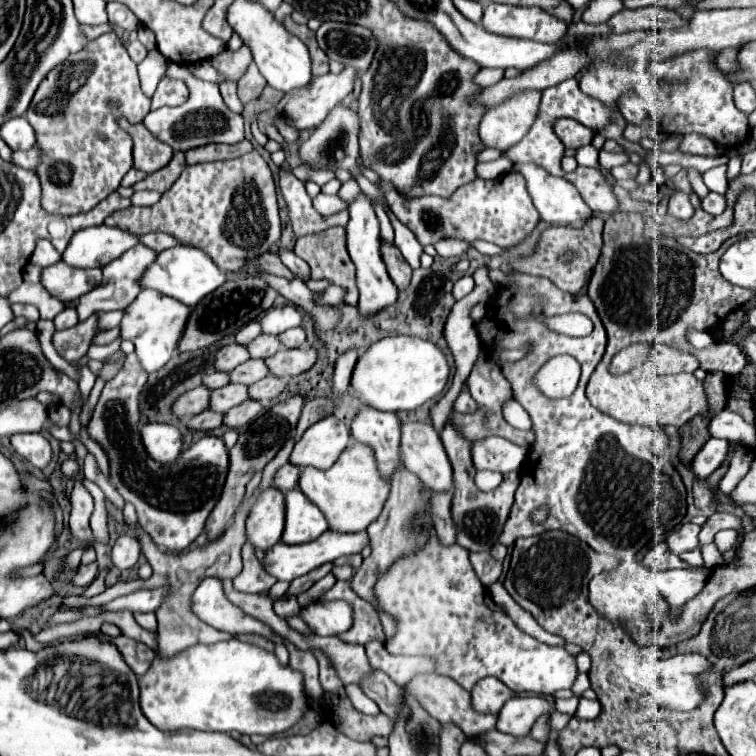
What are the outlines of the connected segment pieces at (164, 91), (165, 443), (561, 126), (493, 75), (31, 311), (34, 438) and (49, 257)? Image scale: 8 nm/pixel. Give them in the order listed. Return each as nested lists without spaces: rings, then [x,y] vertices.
[[[160,80],[154,96],[152,96],[152,110],[162,106],[180,106],[188,100],[188,88],[180,80]]]
[[[150,422],[142,428],[142,440],[148,448],[148,454],[162,464],[176,460],[182,450],[182,432],[176,424]]]
[[[556,120],[554,128],[556,128],[556,134],[560,136],[562,144],[566,148],[574,148],[574,150],[584,144],[590,144],[592,136],[594,136],[594,132],[590,128],[576,124],[576,120]]]
[[[484,68],[474,76],[474,84],[480,84],[480,88],[488,84],[496,84],[496,80],[502,80],[502,76],[504,76],[502,68]]]
[[[14,304],[12,310],[14,310],[16,316],[24,316],[24,318],[34,320],[34,322],[40,318],[40,312],[38,312],[38,308],[34,304]]]
[[[18,434],[10,438],[12,448],[38,470],[44,470],[52,460],[52,446],[42,434]]]
[[[40,240],[30,260],[32,260],[34,264],[38,264],[38,266],[46,268],[46,266],[50,266],[50,264],[58,262],[58,258],[60,258],[60,254],[54,250],[54,246],[52,246],[48,240]]]

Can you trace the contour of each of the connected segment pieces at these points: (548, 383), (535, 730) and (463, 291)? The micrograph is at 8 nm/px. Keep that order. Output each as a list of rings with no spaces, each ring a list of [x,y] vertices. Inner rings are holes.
[[[556,356],[540,368],[534,376],[534,382],[544,395],[555,398],[565,398],[576,390],[580,378],[580,364],[572,356]]]
[[[545,714],[542,715],[534,724],[531,730],[531,736],[536,738],[539,742],[544,742],[546,744],[548,742],[549,737],[549,726],[548,720],[550,715]]]
[[[463,276],[453,286],[453,296],[456,300],[460,300],[468,295],[474,288],[475,282],[472,276]]]

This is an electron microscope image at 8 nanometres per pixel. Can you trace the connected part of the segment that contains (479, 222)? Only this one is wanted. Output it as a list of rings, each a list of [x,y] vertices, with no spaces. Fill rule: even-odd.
[[[508,172],[494,180],[478,178],[472,184],[460,186],[450,198],[422,196],[416,200],[404,200],[392,190],[392,184],[382,182],[382,188],[396,218],[416,234],[422,246],[436,244],[444,238],[456,238],[464,240],[468,246],[474,246],[476,240],[486,240],[508,248],[522,242],[540,220],[530,194],[526,192],[526,182],[518,172]]]

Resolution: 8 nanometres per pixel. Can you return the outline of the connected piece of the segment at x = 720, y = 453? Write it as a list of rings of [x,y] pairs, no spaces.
[[[710,438],[706,442],[706,446],[696,454],[696,458],[690,466],[692,472],[696,476],[710,476],[714,470],[718,470],[724,464],[724,460],[728,458],[728,450],[730,450],[728,440]]]

